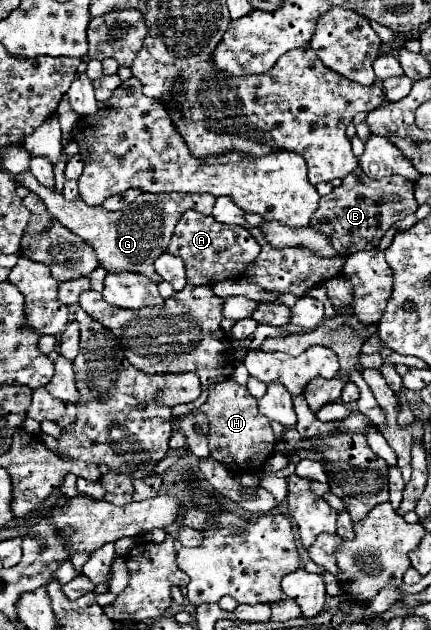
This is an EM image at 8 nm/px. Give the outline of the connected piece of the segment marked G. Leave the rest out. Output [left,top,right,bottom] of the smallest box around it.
[16,173,216,283]

